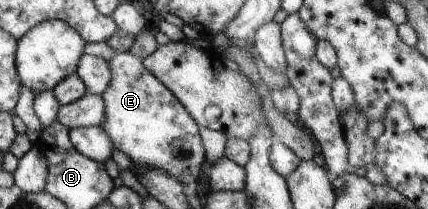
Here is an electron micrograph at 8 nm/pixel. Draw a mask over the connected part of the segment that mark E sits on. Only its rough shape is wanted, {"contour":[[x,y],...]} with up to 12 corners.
{"contour":[[129,50],[102,128],[132,162],[197,186],[201,126]]}

